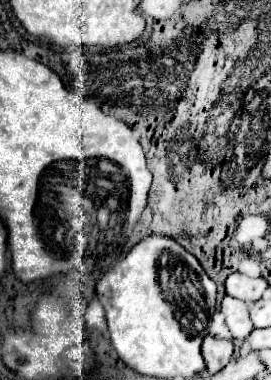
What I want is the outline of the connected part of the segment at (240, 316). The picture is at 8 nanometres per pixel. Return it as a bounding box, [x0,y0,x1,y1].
[221,297,255,341]

